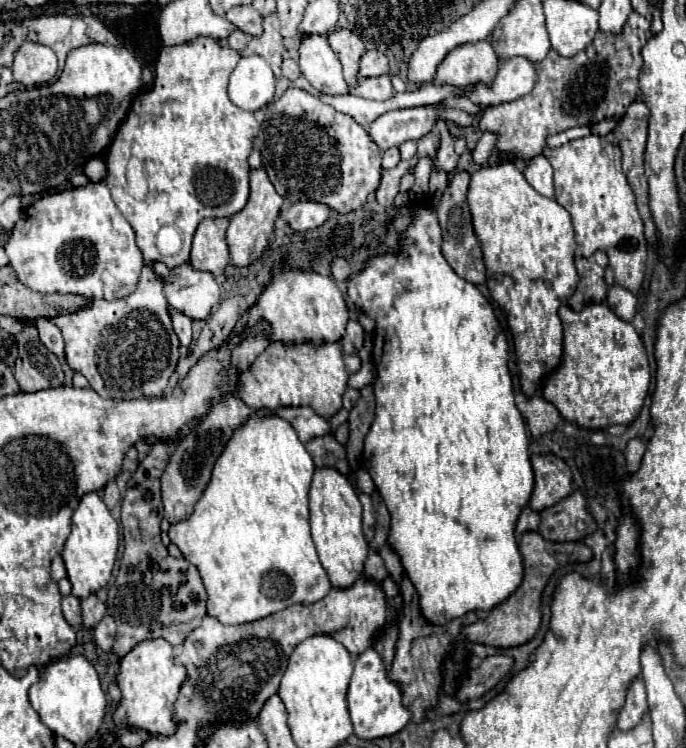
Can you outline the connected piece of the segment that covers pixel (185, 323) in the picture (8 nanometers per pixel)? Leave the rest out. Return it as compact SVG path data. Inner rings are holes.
M170 308L170 316L172 316L172 324L174 324L174 332L178 334L178 340L184 348L190 346L192 342L192 320L188 316L184 316L182 312Z

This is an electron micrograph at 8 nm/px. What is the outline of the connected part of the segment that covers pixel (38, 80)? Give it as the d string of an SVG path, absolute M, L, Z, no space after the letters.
M26 42L16 52L12 72L16 82L22 82L24 86L40 86L54 78L56 54L48 46Z

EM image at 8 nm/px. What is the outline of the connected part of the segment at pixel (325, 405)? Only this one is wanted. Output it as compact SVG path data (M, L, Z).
M272 342L256 362L240 374L238 396L252 410L278 410L284 406L312 406L324 418L332 418L342 408L342 394L346 390L348 372L344 368L342 350L338 342L322 344L282 344Z

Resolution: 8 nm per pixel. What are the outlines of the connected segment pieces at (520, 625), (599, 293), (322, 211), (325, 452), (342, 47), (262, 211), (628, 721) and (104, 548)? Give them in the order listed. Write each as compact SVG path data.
M524 532L520 538L520 544L518 544L518 550L524 560L522 584L502 604L494 606L488 612L488 618L462 628L464 636L470 642L486 644L486 646L494 646L494 648L512 648L512 646L526 644L538 632L540 618L542 618L540 598L542 598L542 590L544 590L548 578L552 576L552 572L566 564L566 556L570 562L586 562L592 558L592 550L584 542L548 542L538 532Z
M594 252L590 258L576 258L580 282L574 296L568 302L574 310L580 310L588 304L604 302L608 292L608 286L604 282L606 264L608 264L608 258L604 252Z
M296 202L286 214L284 218L288 220L290 228L294 230L312 230L322 226L332 214L332 208L320 202Z
M324 434L306 442L306 450L310 452L314 464L318 468L332 466L342 474L348 474L348 460L346 448L334 438L334 434Z
M338 28L332 34L328 34L328 42L342 62L344 80L350 86L354 86L360 80L358 78L358 64L360 64L360 56L364 54L364 42L354 32L344 30L344 28Z
M264 168L250 170L250 198L248 198L248 204L238 214L234 214L230 218L230 226L226 230L232 264L248 266L266 250L268 240L274 232L274 220L278 218L280 206L282 206L282 196L274 190L266 170Z
M636 678L630 688L628 688L628 694L626 694L626 702L620 710L620 716L618 716L618 730L626 732L626 730L632 730L634 726L640 724L640 720L644 718L648 710L648 704L646 704L646 688L644 688L644 682L642 678Z
M88 492L80 498L78 508L72 514L72 532L64 544L62 558L68 570L68 578L72 582L72 594L78 598L86 598L88 594L100 590L102 586L108 584L114 562L116 562L116 552L118 552L118 524L108 512L106 504L96 492Z

